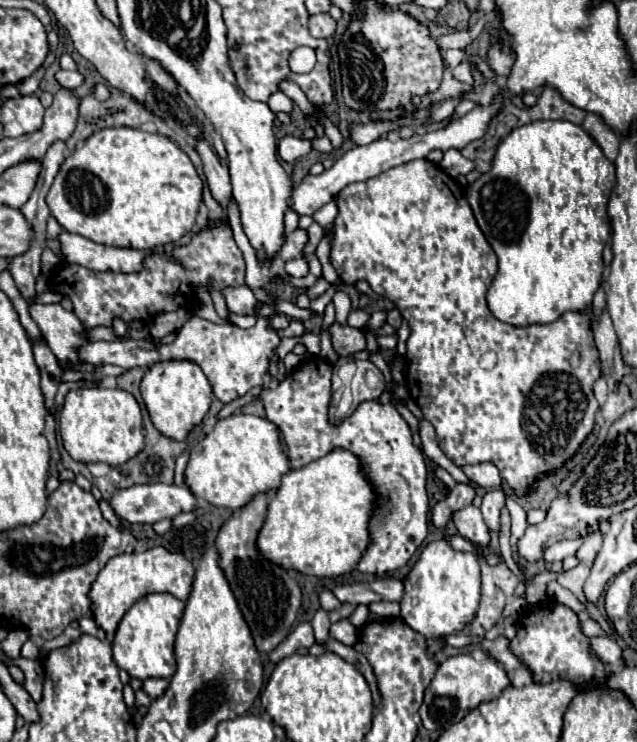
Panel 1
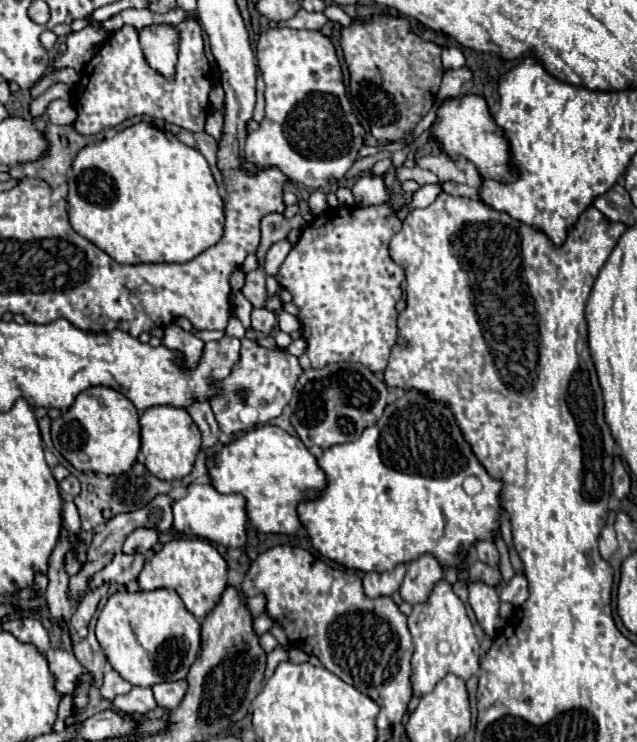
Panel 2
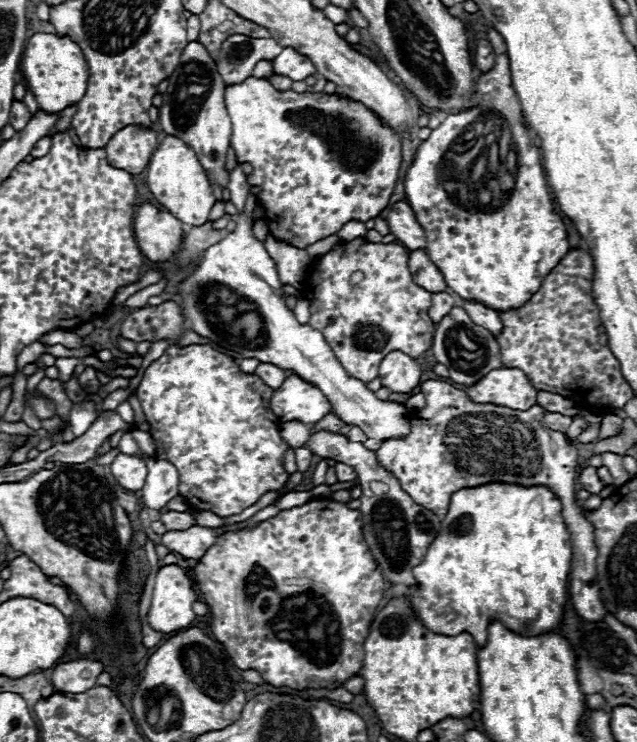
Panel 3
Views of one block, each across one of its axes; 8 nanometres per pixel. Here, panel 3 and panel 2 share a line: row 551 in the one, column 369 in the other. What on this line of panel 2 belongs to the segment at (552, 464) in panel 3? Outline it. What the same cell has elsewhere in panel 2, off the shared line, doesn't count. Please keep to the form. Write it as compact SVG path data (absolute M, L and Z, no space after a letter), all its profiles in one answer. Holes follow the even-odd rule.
M398 564L390 572L366 572L364 574L364 592L368 598L378 598L378 596L392 596L406 574L406 564Z

